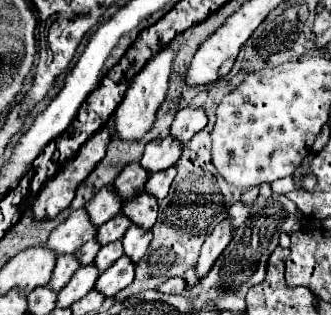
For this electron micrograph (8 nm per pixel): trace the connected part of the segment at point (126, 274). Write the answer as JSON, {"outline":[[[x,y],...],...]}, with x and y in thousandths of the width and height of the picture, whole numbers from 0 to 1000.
{"outline":[[[366,810],[323,860],[305,867],[287,911],[293,911],[293,924],[317,930],[317,943],[341,943],[366,917],[378,917],[402,892],[402,879],[408,879],[402,829],[390,829],[390,816],[378,816],[378,810]]]}

